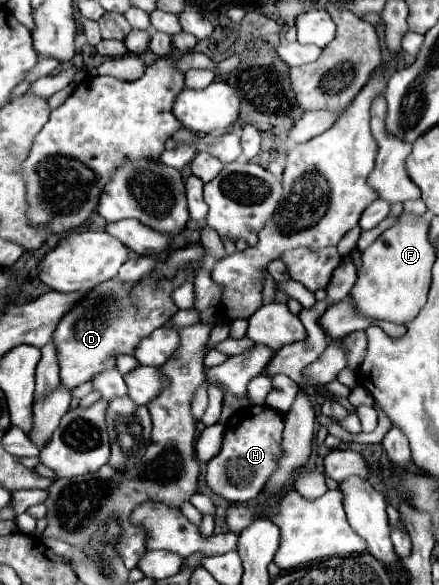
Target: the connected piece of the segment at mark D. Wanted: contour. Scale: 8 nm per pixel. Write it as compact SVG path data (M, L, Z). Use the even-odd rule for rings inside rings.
M178 271L172 281L154 281L144 277L140 283L126 285L118 279L100 283L90 291L56 327L54 345L58 351L60 381L68 389L74 389L90 381L96 373L116 365L116 355L132 355L136 345L148 337L154 329L162 327L174 313L176 305L172 301L172 291L186 281L186 271Z

